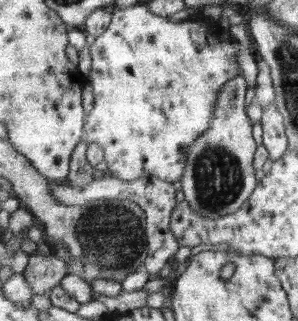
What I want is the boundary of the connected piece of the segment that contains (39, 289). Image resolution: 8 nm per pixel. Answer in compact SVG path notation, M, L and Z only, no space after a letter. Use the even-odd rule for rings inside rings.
M50 250L37 255L31 255L29 263L23 272L27 282L31 284L35 294L45 294L47 290L61 285L62 280L69 274L69 264L65 260L55 258Z

